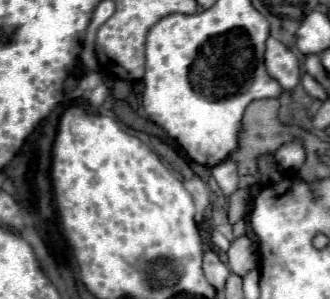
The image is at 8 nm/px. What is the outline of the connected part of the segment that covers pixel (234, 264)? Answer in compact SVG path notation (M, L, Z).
M246 236L234 240L230 250L228 250L228 268L230 268L230 272L244 278L248 274L248 270L256 268L256 264L258 264L258 254L256 254L254 242Z

